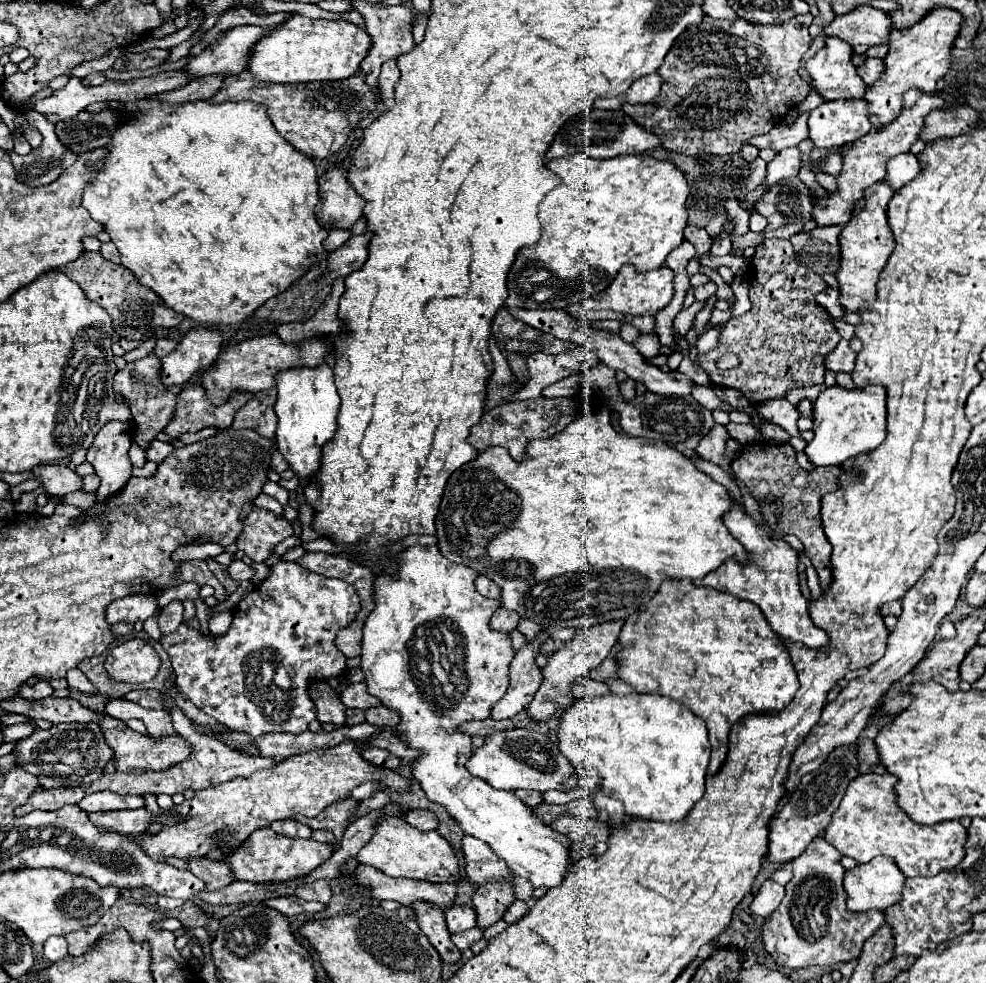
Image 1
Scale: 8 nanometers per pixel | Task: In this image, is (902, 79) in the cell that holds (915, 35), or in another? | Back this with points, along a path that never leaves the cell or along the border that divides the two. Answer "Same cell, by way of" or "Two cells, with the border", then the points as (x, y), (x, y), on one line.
Same cell, by way of (904, 46), (897, 74)

